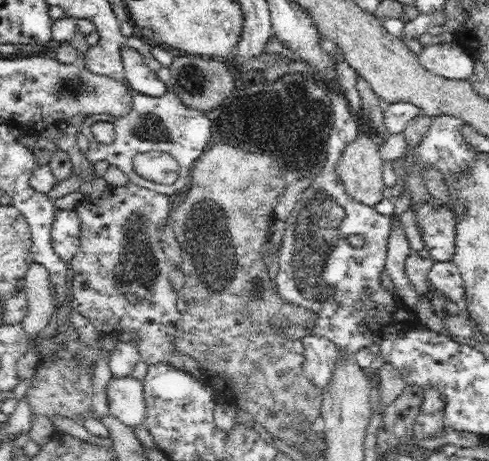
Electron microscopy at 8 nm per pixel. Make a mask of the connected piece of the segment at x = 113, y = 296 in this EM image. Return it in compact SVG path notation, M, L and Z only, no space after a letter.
M131 181L126 186L107 185L104 190L100 198L85 195L74 209L80 218L82 234L80 246L70 262L74 270L71 307L102 334L136 332L138 337L134 343L141 360L146 364L165 361L203 380L203 369L195 358L179 353L172 345L180 328L182 315L176 309L177 296L170 281L173 267L168 263L167 253L160 244L160 231L170 219L174 197L138 186Z

